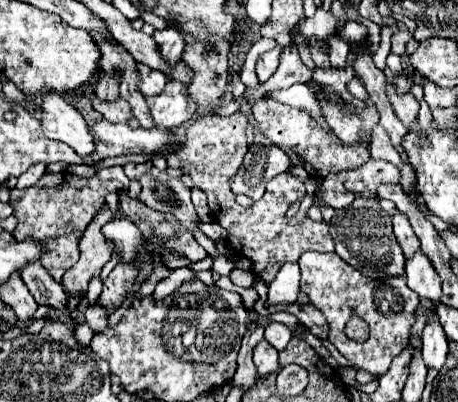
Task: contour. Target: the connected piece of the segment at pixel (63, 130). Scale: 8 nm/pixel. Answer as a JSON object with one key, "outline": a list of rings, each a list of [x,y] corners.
{"outline":[[[45,94],[41,126],[47,138],[69,144],[81,158],[95,154],[95,140],[85,118],[61,94]]]}

